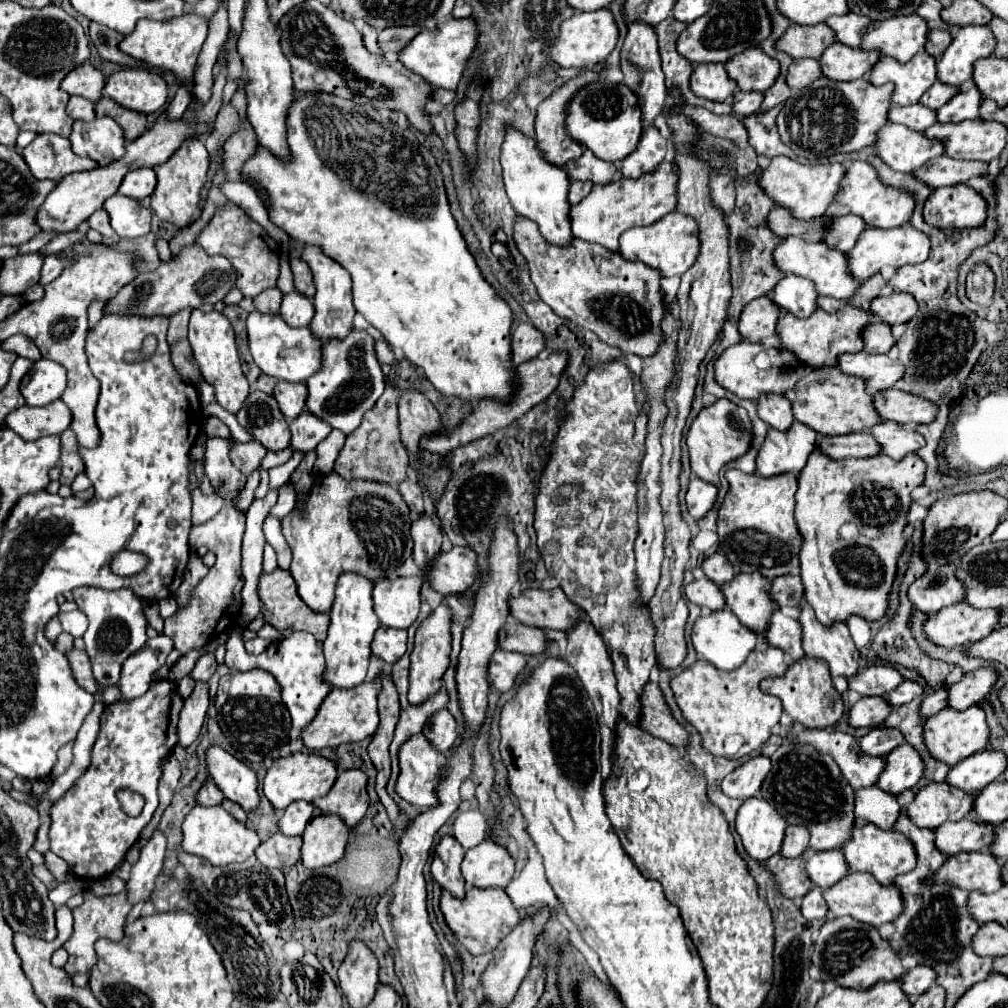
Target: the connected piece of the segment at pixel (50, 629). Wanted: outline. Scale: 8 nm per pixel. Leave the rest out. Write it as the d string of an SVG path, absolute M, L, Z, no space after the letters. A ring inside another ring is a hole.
M56 615L56 617L52 617L52 619L48 621L48 625L46 625L46 629L44 629L44 635L46 635L46 639L48 639L48 641L52 641L52 643L54 643L54 639L56 639L60 633L62 633L62 627L60 627L58 615Z

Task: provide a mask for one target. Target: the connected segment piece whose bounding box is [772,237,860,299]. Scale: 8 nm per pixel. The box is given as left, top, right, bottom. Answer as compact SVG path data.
M784 237L776 245L772 255L774 255L774 265L778 269L782 269L784 273L808 277L816 285L818 295L828 295L834 299L848 299L852 293L856 293L856 285L860 285L860 281L850 277L850 273L846 269L846 261L848 261L846 253L828 249L824 243L806 243L800 237Z

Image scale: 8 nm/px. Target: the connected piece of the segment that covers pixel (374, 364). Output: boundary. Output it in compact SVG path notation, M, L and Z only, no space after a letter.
M352 331L342 341L328 341L324 345L322 367L308 381L306 407L312 415L326 421L330 427L342 433L352 433L366 411L378 401L384 391L384 375L374 351L374 339L366 331Z

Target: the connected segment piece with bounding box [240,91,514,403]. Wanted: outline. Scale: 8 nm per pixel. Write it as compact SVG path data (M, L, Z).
M300 93L292 105L288 107L286 115L286 129L288 129L288 149L292 159L282 161L276 155L272 155L266 147L258 145L256 153L242 165L242 179L248 181L254 187L260 187L268 197L268 217L270 221L280 227L284 233L288 233L294 241L302 245L316 245L320 251L334 261L338 261L342 267L348 269L352 275L352 293L354 293L354 305L356 311L362 313L372 327L376 327L384 339L394 349L402 349L404 357L412 361L414 365L422 367L430 383L444 395L456 395L464 401L476 403L478 399L492 397L492 399L508 399L512 397L512 377L514 377L514 365L510 355L510 325L512 325L512 311L506 305L506 301L494 291L494 287L482 277L480 269L476 267L474 257L468 253L466 241L462 233L456 227L456 221L450 213L450 205L446 199L442 173L436 165L434 155L428 147L424 147L412 129L402 129L396 121L388 119L382 111L378 111L372 105L358 105L350 99L336 97L332 93Z

